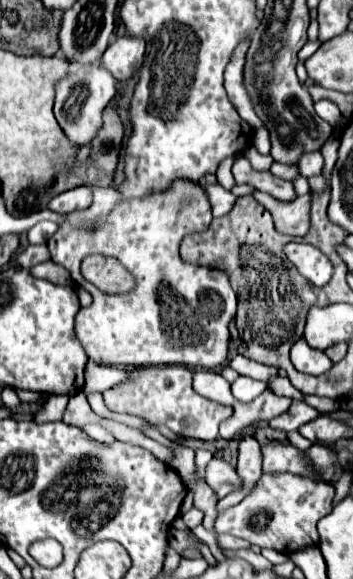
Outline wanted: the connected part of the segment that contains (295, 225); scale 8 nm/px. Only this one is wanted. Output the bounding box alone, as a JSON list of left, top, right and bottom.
[253,190,311,236]

